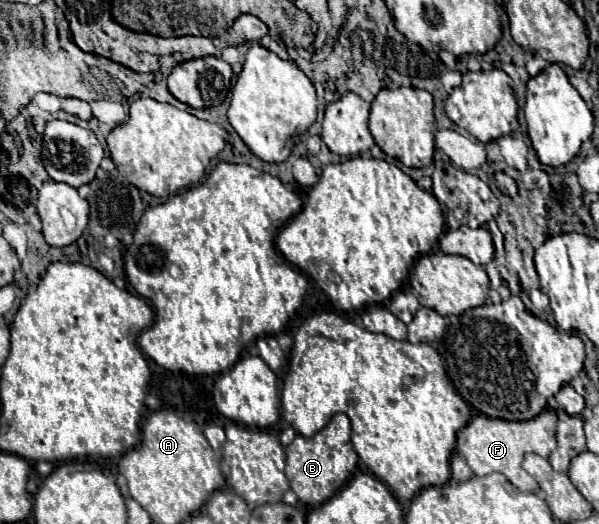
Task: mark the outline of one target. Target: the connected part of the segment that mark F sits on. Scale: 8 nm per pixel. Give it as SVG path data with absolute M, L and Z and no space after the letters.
M542 411L536 419L530 421L504 421L504 419L476 415L458 435L456 449L468 461L474 475L484 477L488 473L506 475L520 491L538 493L540 487L536 479L522 469L522 459L526 453L536 453L540 457L548 457L556 449L556 423L558 417L554 411Z

